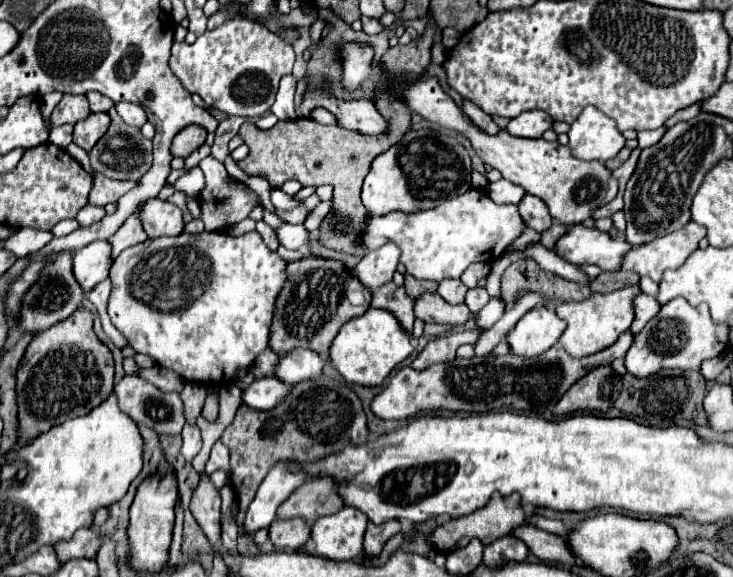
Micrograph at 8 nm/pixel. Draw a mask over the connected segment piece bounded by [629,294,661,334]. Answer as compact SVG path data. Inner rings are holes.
M639 294L637 298L635 298L635 320L633 320L633 324L631 324L631 334L639 334L643 328L645 328L645 324L659 312L659 304L657 304L657 300L653 298L653 296L647 296L647 294Z

